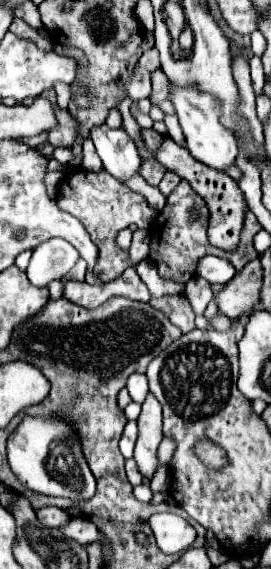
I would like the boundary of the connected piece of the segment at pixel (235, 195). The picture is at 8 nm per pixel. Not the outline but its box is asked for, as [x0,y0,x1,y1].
[157,138,247,250]

